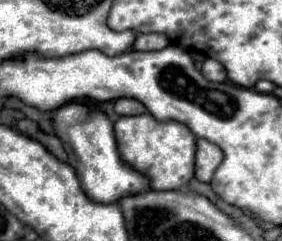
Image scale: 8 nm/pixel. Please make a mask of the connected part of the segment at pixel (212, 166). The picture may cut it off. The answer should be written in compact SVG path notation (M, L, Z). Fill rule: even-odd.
M196 140L196 178L200 182L210 182L214 170L220 166L224 154L220 148L208 140Z

